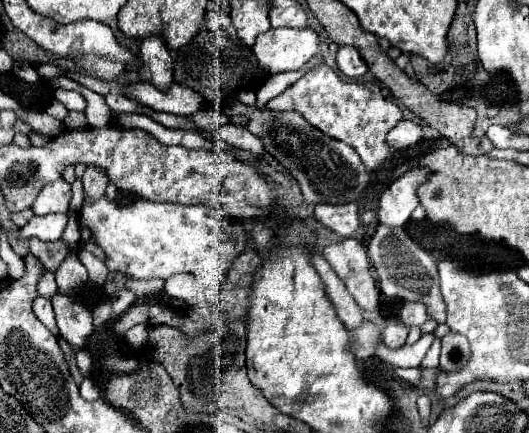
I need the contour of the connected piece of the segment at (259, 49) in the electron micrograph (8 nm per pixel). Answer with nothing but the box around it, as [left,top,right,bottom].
[253,29,319,73]

